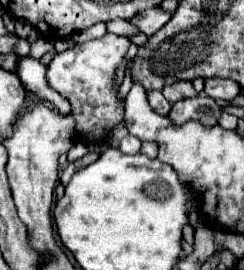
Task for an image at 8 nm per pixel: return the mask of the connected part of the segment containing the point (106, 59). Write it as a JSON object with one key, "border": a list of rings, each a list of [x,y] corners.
{"border":[[[105,34],[99,40],[83,42],[73,46],[71,50],[59,52],[51,60],[47,68],[47,82],[53,90],[57,90],[71,102],[71,116],[77,122],[77,132],[91,132],[93,138],[105,140],[113,126],[123,122],[123,104],[117,98],[117,90],[113,90],[113,80],[115,70],[123,60],[129,44],[131,42],[125,36]]]}

